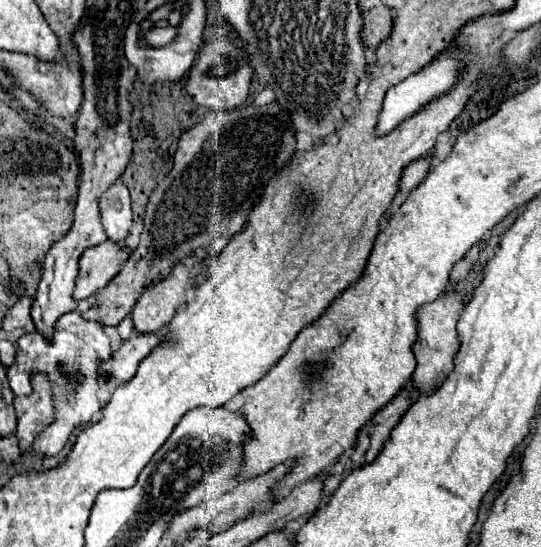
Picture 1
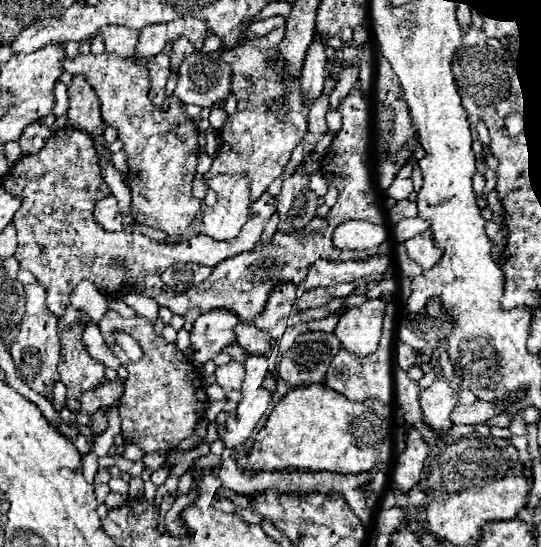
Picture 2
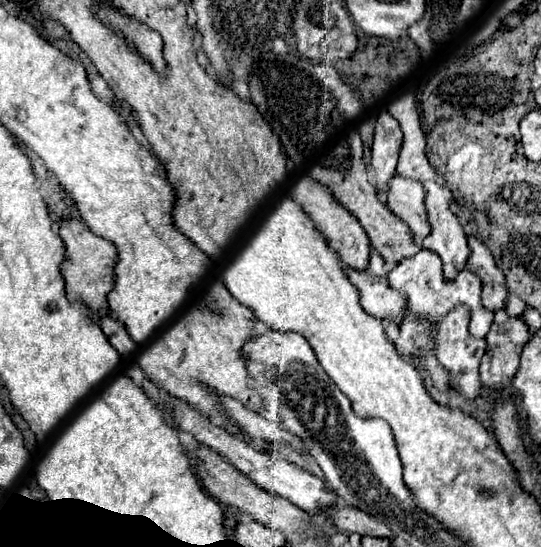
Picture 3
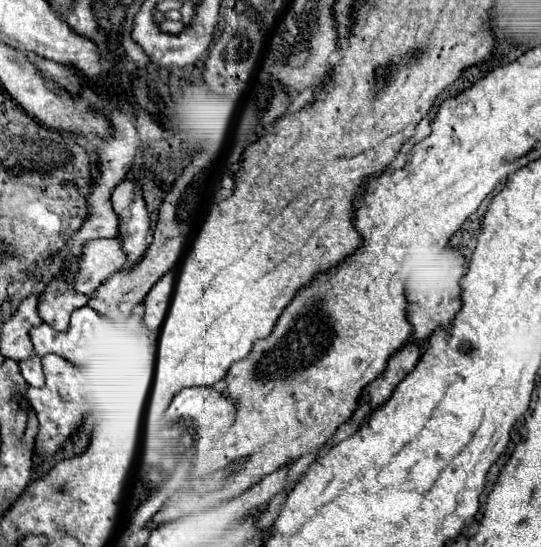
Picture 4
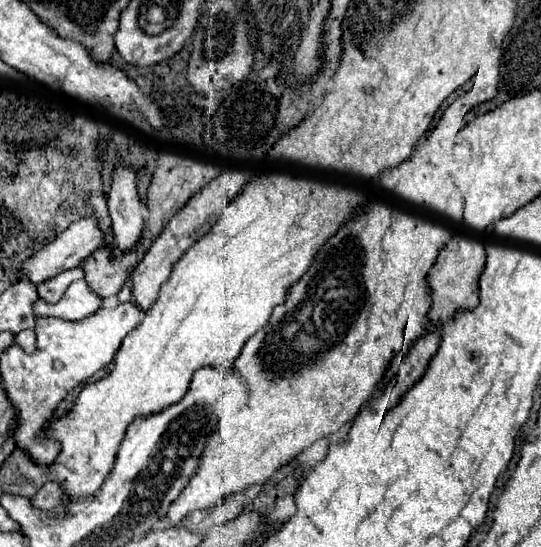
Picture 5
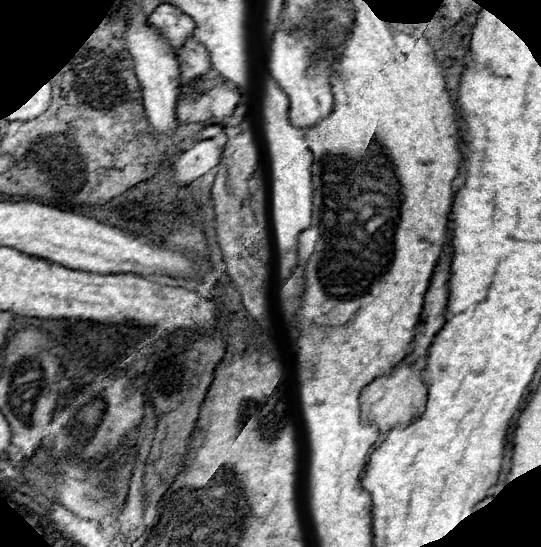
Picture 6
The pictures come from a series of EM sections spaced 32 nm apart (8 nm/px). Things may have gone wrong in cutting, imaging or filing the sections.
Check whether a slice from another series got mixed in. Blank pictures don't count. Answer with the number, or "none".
2

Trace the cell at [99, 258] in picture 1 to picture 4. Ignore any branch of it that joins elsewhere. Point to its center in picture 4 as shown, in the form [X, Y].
[101, 257]

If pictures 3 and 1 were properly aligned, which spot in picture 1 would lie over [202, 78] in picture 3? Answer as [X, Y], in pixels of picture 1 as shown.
[346, 128]

